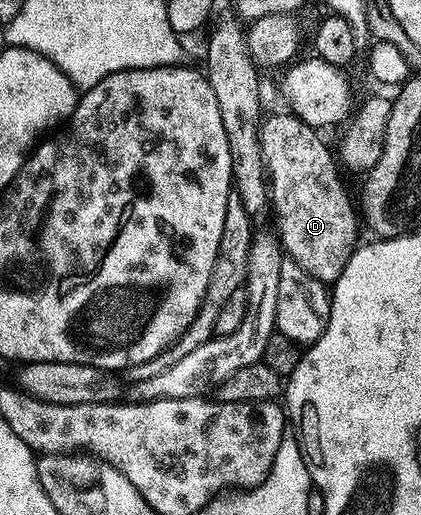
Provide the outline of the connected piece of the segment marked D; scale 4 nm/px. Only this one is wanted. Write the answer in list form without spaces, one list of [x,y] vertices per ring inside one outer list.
[[[287,111],[267,117],[259,122],[261,159],[264,160],[266,181],[270,186],[270,203],[274,208],[274,215],[276,211],[280,227],[278,236],[283,252],[319,281],[335,283],[344,274],[346,263],[350,263],[350,255],[358,248],[357,210],[356,213],[352,210],[352,205],[344,194],[344,185],[336,171],[336,161],[332,158],[327,143],[320,138],[323,136],[317,130],[311,129],[305,121]]]

